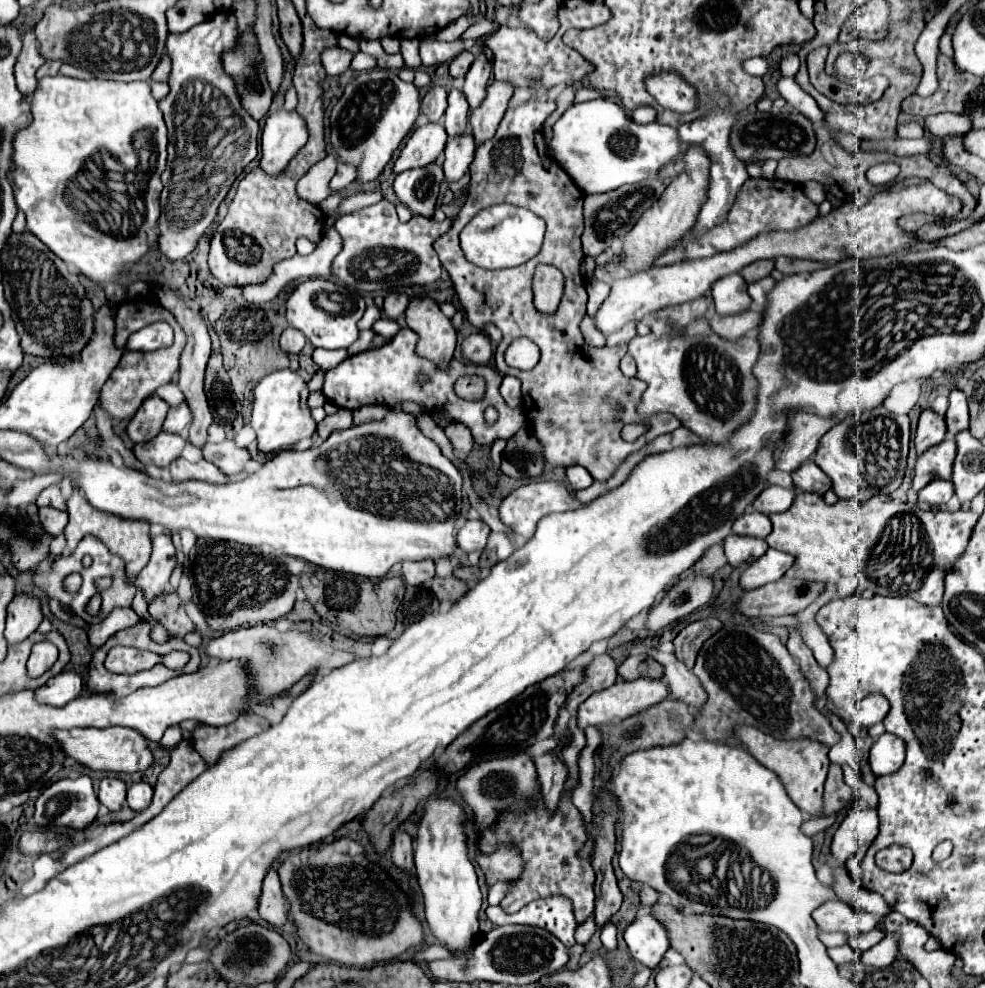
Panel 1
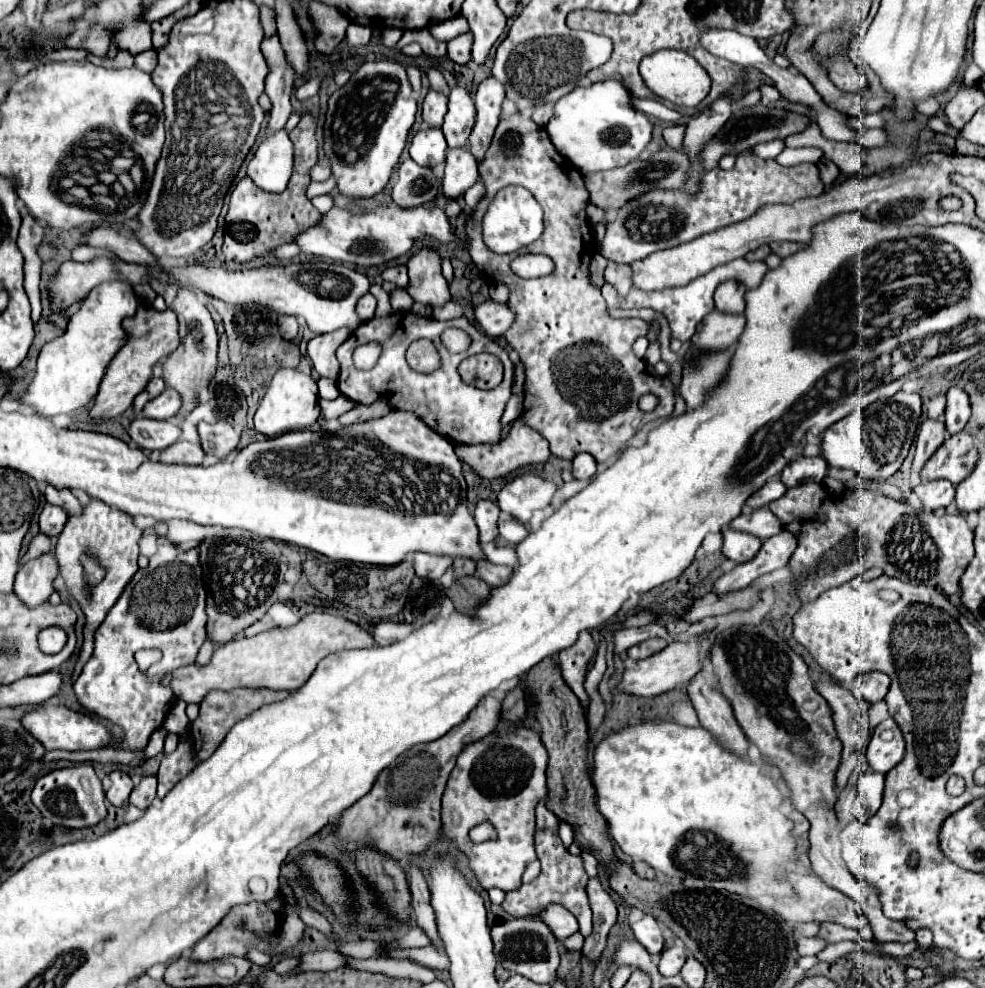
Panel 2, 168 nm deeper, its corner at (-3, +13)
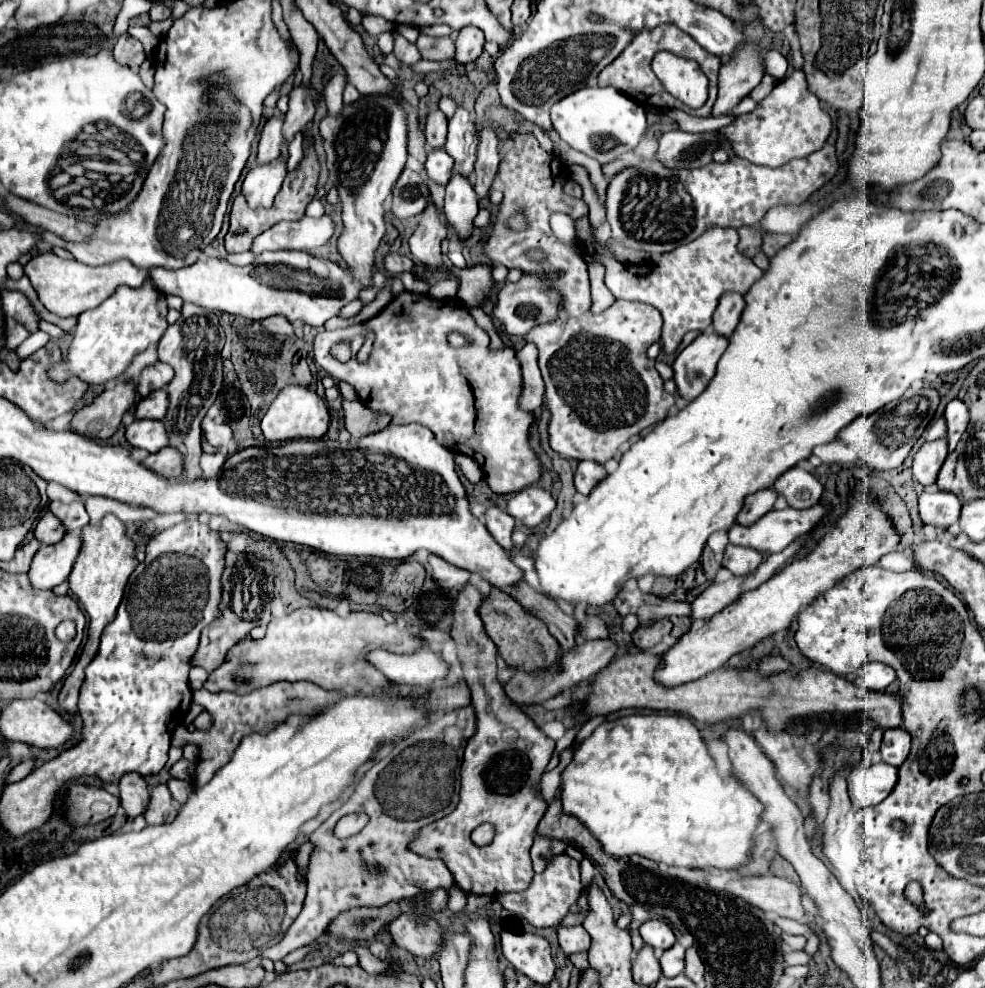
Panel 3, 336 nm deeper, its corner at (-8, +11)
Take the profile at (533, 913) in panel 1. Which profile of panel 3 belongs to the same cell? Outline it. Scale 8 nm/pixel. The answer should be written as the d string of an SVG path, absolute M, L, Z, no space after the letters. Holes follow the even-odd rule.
M577 925L577 927L559 927L557 933L559 933L559 945L561 945L561 949L567 955L587 951L589 945L591 945L591 937L583 929L583 925Z

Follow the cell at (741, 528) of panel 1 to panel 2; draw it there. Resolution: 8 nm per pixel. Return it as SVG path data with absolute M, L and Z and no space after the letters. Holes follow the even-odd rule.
M760 507L760 509L754 509L750 513L742 513L740 517L736 517L730 523L730 527L736 529L736 531L752 533L760 539L770 539L772 535L782 531L782 525L780 525L778 517L768 507Z

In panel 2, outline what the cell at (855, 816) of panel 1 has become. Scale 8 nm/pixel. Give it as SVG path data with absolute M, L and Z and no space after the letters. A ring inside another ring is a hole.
M866 771L860 775L856 789L858 789L858 797L853 803L851 813L854 819L864 823L872 817L872 813L876 813L880 809L882 791L884 791L884 775Z

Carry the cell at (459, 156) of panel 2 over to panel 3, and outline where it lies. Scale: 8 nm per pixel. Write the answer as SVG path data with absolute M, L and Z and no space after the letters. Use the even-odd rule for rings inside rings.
M461 175L451 177L451 181L447 183L443 211L445 211L449 225L455 229L457 237L461 241L469 239L475 229L473 219L479 213L479 199L477 199L469 179L463 179Z

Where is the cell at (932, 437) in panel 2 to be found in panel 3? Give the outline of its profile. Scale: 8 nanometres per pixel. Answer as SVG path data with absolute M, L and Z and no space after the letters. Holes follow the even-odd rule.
M947 439L925 443L913 459L913 475L923 487L935 485L937 473L947 457Z

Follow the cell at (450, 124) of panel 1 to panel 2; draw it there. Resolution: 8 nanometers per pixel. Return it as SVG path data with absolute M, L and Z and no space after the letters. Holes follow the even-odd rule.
M454 87L448 99L448 113L442 125L444 137L448 141L448 147L466 147L468 135L474 127L474 101L464 87Z

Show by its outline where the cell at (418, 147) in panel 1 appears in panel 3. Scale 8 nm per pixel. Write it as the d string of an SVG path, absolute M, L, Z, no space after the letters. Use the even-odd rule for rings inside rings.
M433 149L427 155L427 163L425 163L425 171L429 175L431 181L439 183L439 185L447 185L451 175L453 175L453 163L451 157L443 151L443 149Z

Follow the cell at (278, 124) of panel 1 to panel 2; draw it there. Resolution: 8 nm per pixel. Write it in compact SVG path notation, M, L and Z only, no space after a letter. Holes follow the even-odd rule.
M280 129L260 143L252 161L248 163L248 175L260 189L280 193L290 181L292 159L294 145L288 137L288 131Z

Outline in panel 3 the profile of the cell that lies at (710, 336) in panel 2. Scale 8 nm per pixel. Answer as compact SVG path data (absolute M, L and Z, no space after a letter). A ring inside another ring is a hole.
M705 331L677 355L673 363L673 381L677 385L677 393L685 401L693 401L711 381L717 361L721 359L727 345L729 341L725 337Z

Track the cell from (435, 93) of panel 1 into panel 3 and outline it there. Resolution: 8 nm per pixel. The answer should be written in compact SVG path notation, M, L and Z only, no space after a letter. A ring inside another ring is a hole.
M443 111L429 113L427 123L425 123L425 137L427 137L427 145L431 149L443 149L445 137L447 137L447 119L445 119Z

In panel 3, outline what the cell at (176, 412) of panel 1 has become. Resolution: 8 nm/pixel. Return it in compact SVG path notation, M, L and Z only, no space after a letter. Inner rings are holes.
M151 391L135 407L135 419L163 419L167 413L167 391Z

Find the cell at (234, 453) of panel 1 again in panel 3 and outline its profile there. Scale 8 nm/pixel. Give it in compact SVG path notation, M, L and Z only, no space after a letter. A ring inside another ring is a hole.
M205 417L201 423L201 429L203 429L203 451L205 453L215 453L215 451L223 455L229 453L229 447L233 441L233 433L229 425L219 425Z

